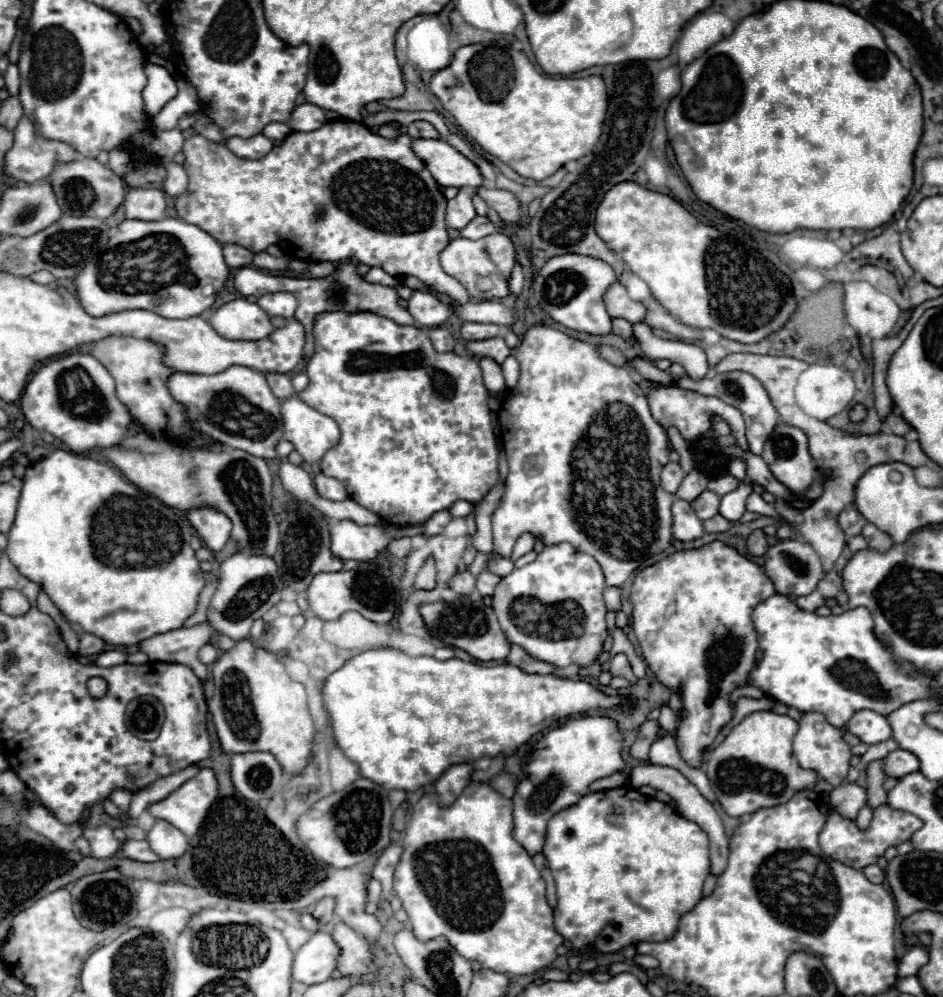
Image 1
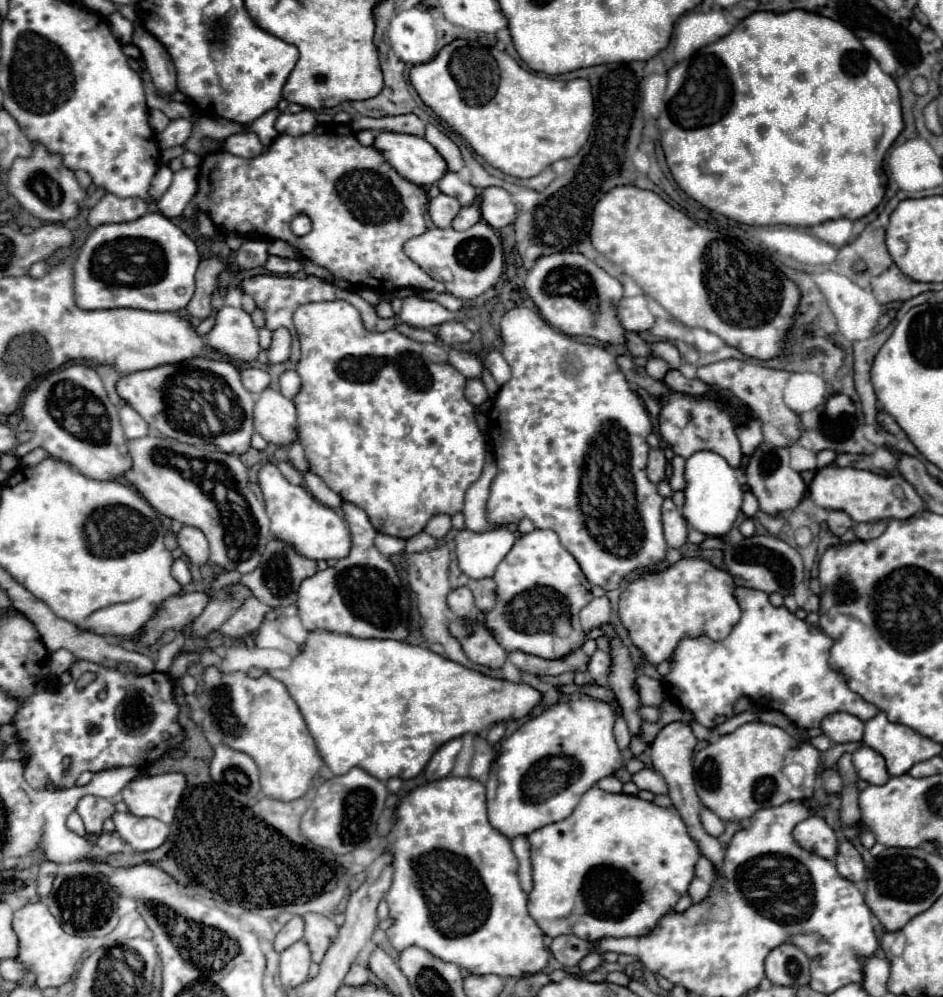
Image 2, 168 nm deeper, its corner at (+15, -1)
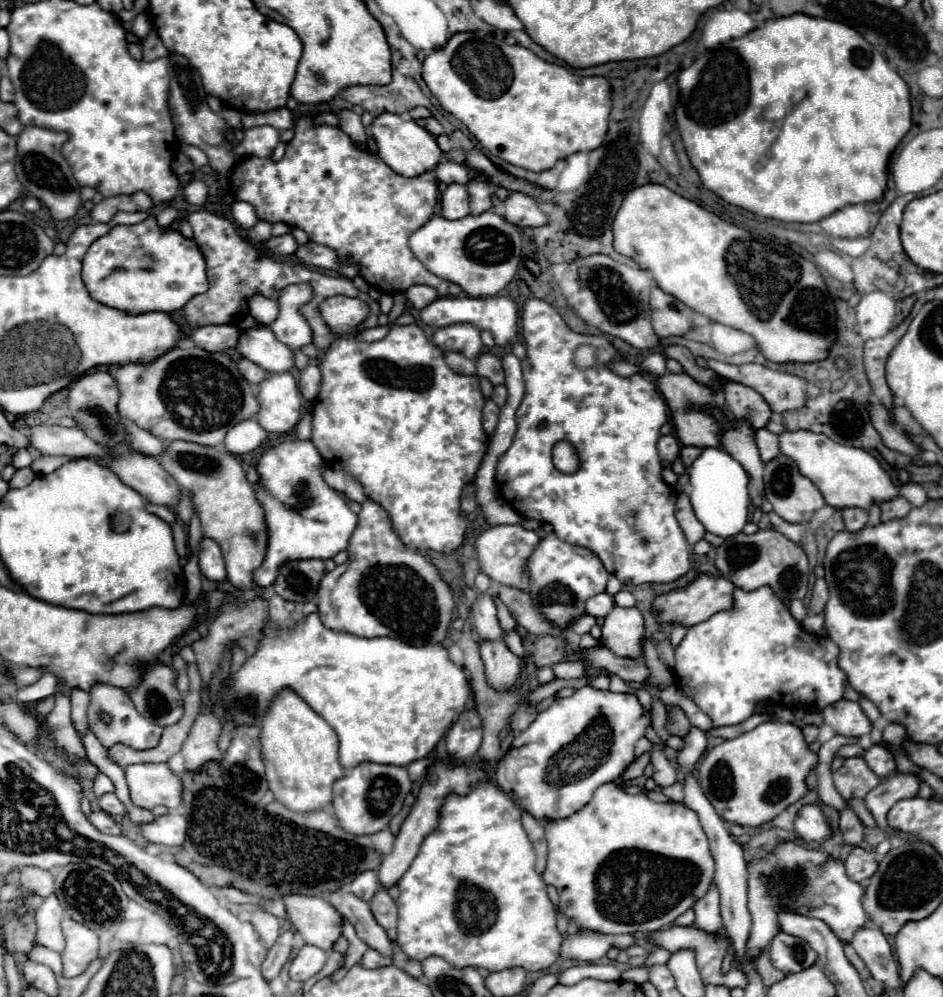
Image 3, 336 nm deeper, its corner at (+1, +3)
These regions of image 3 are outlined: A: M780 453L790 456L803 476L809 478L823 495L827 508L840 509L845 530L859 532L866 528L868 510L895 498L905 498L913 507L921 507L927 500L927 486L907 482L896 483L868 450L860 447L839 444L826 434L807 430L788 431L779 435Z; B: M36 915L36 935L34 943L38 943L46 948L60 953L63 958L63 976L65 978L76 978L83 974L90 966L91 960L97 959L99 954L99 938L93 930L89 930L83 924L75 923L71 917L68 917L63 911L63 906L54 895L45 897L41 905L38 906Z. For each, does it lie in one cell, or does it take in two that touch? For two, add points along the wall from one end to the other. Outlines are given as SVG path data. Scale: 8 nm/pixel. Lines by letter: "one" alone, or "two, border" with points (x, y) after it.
A: two, border (840, 509), (855, 506), (862, 507), (867, 511)
B: two, border (66, 916), (60, 922), (60, 930), (64, 939), (64, 946), (61, 952)

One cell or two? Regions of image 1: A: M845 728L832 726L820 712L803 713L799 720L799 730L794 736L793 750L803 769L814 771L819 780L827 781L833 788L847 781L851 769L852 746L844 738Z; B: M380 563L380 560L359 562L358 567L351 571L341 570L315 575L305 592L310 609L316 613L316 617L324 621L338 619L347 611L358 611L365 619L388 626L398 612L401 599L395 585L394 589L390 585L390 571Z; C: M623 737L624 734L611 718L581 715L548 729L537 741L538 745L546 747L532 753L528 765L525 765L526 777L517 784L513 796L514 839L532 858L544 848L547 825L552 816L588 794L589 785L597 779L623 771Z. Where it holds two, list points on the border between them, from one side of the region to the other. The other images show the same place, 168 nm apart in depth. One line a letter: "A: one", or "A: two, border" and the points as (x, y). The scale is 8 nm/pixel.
A: one
B: one
C: one

